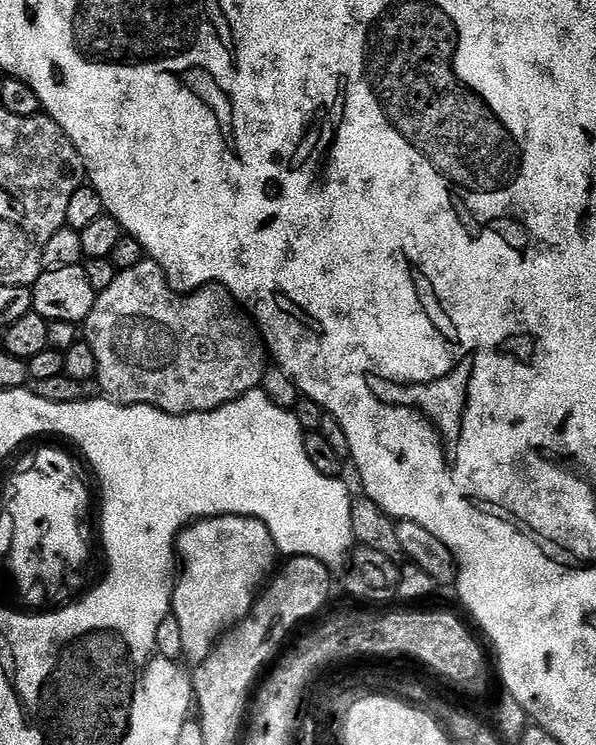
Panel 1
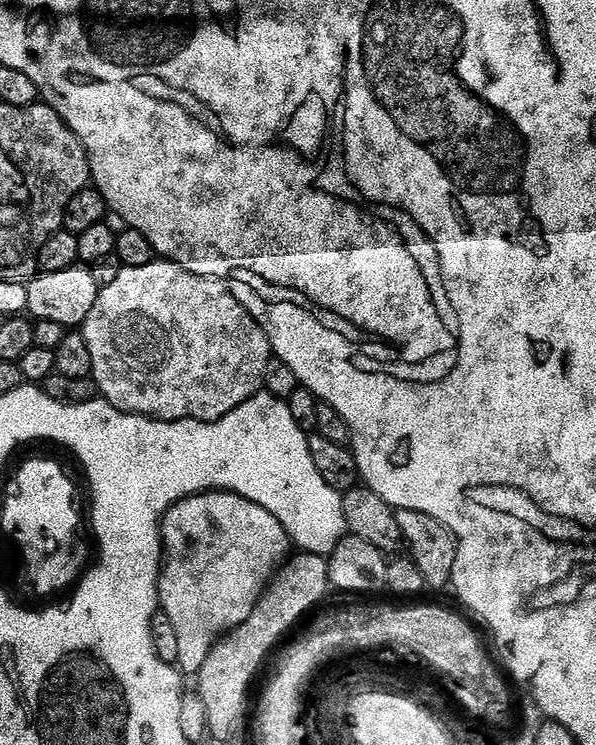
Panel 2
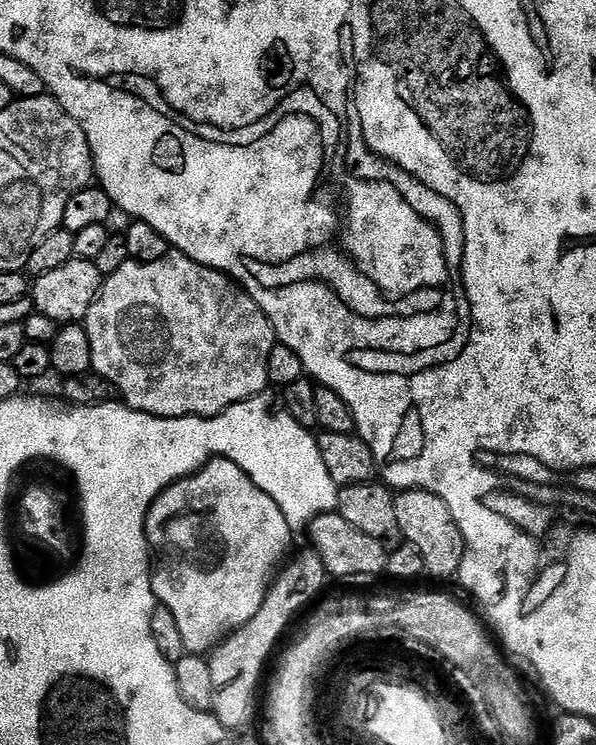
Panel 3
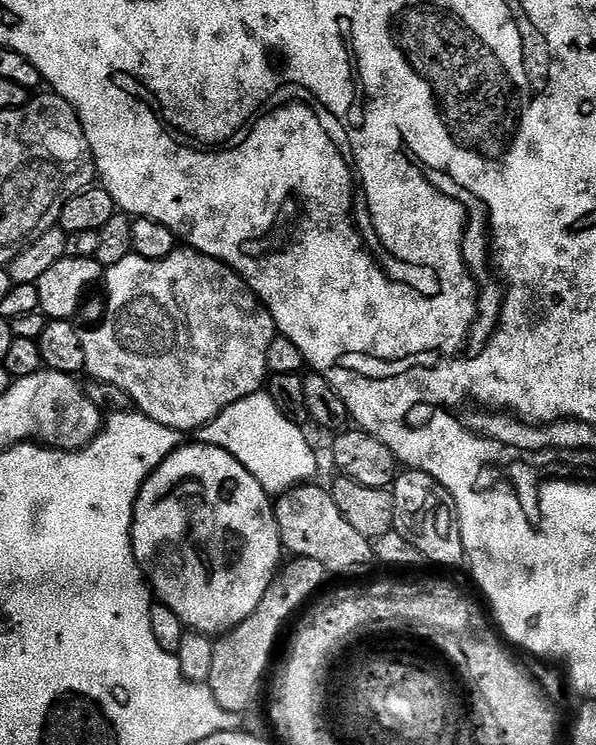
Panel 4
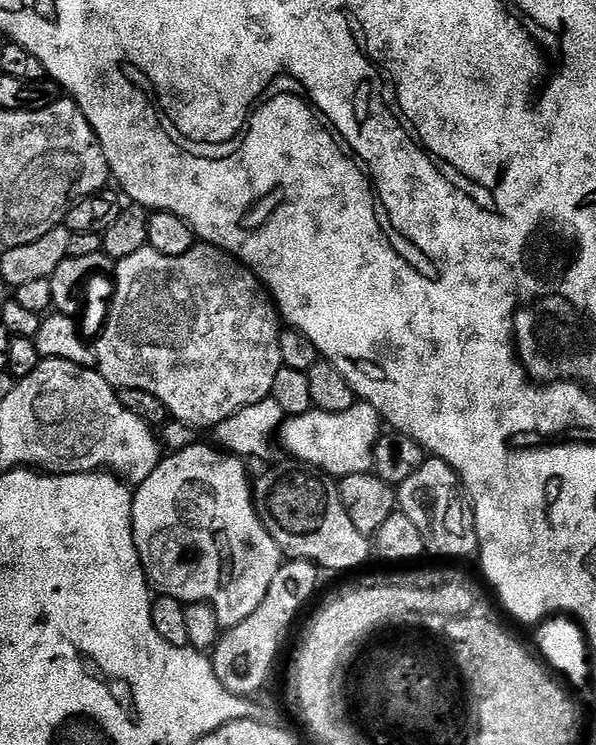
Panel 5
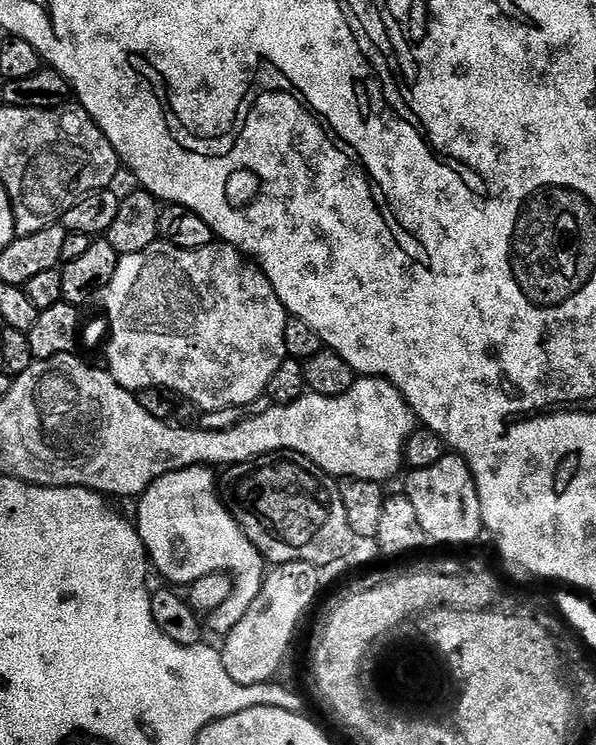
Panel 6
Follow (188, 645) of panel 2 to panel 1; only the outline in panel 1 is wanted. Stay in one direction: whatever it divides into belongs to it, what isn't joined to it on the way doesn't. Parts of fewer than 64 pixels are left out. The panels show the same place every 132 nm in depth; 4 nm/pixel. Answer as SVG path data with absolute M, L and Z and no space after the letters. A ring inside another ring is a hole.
M211 516L197 520L177 536L176 550L180 565L176 587L172 589L171 615L178 618L178 627L182 629L183 659L195 666L212 653L225 632L248 617L249 610L256 602L258 590L265 587L277 567L278 553L268 527L261 520L249 516Z

